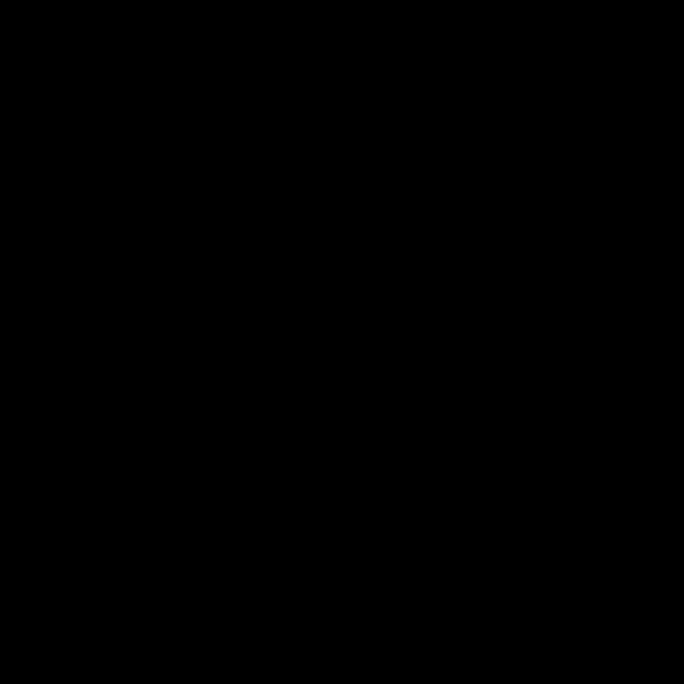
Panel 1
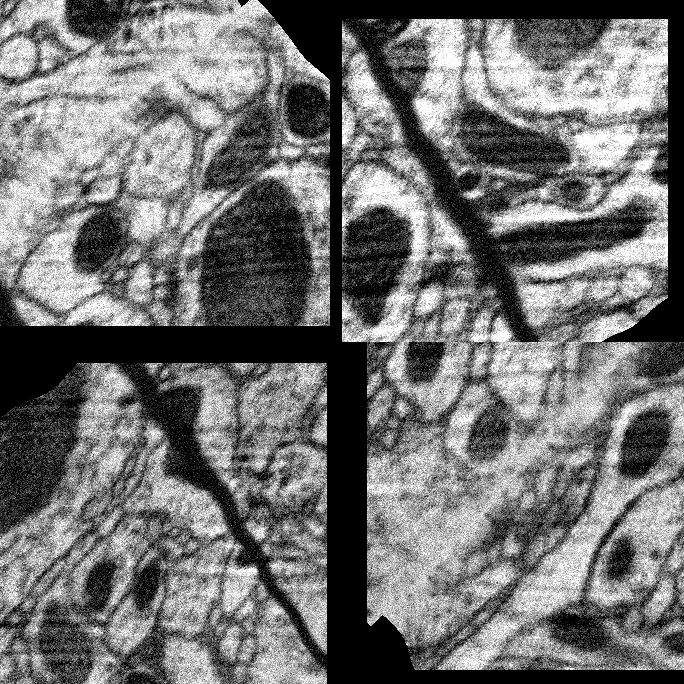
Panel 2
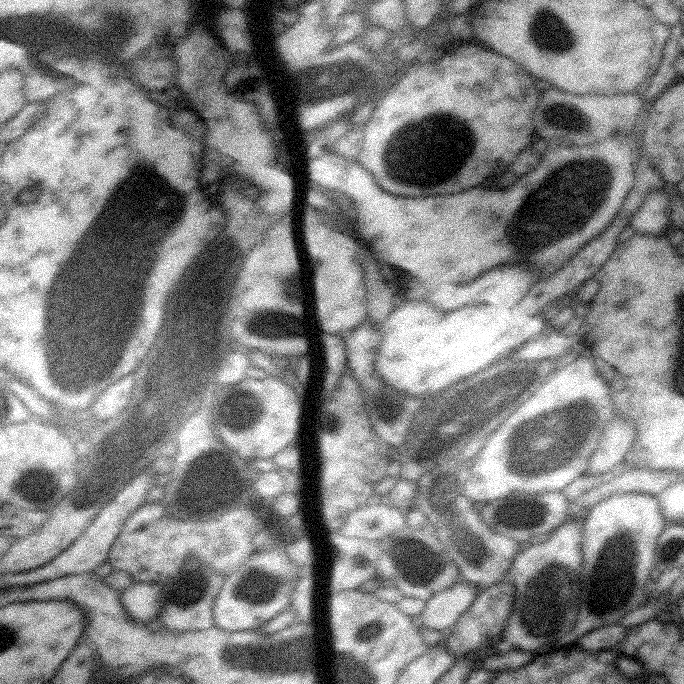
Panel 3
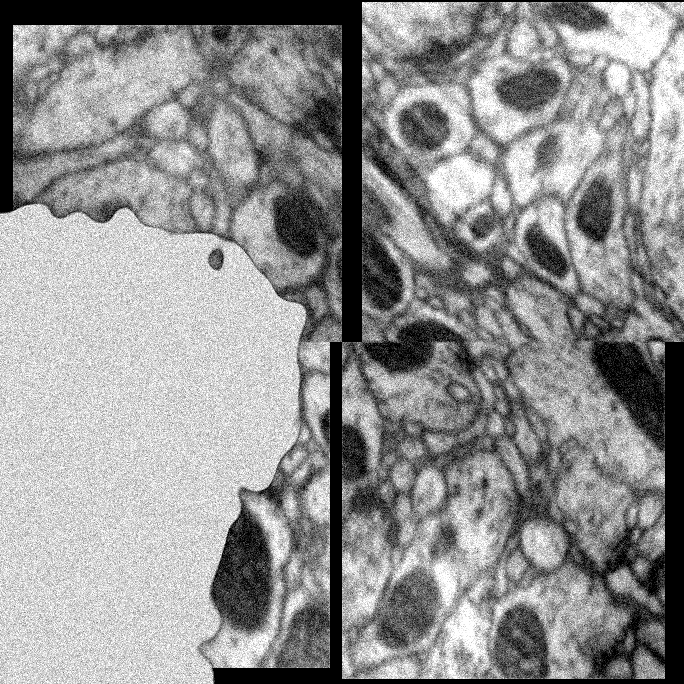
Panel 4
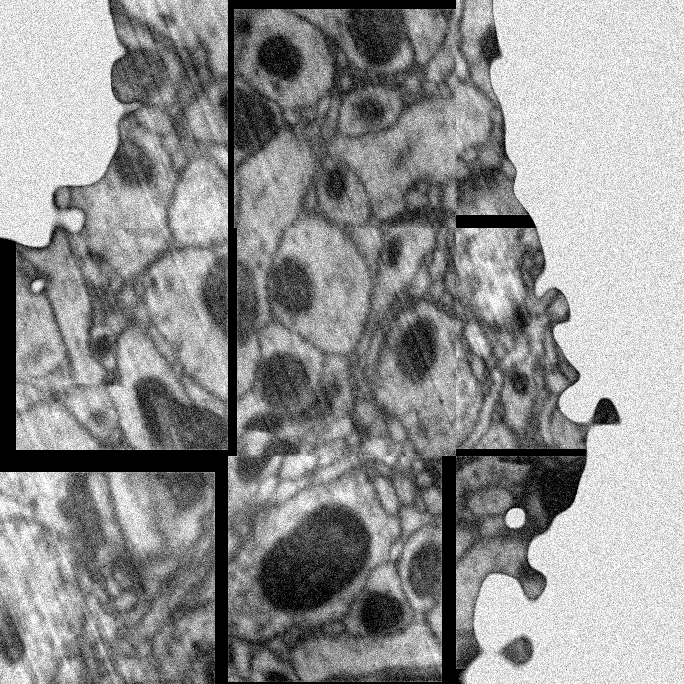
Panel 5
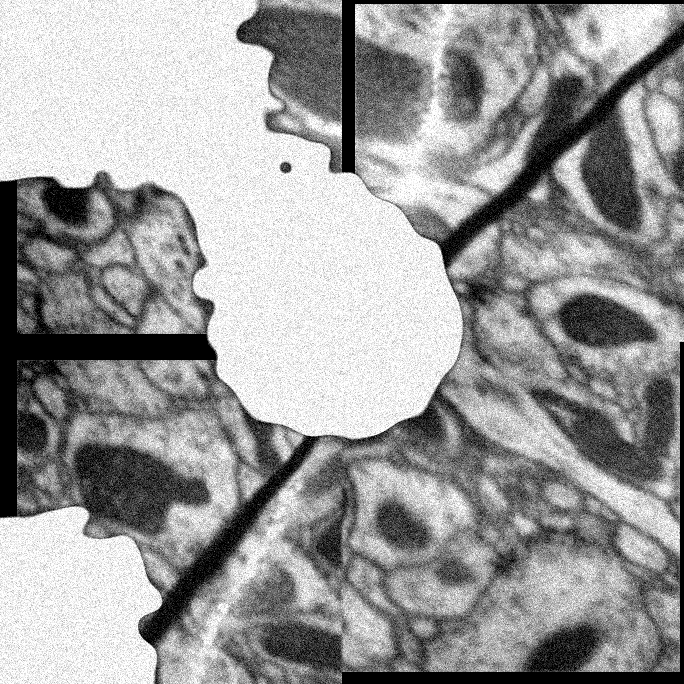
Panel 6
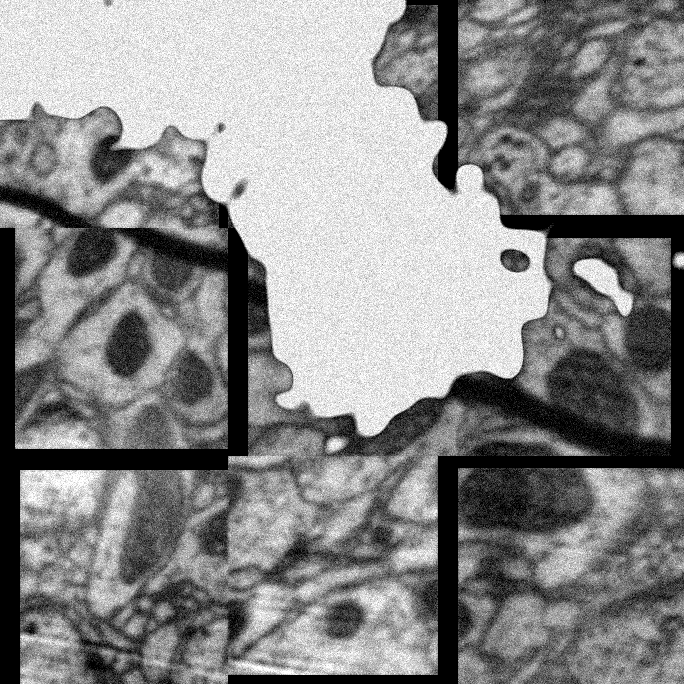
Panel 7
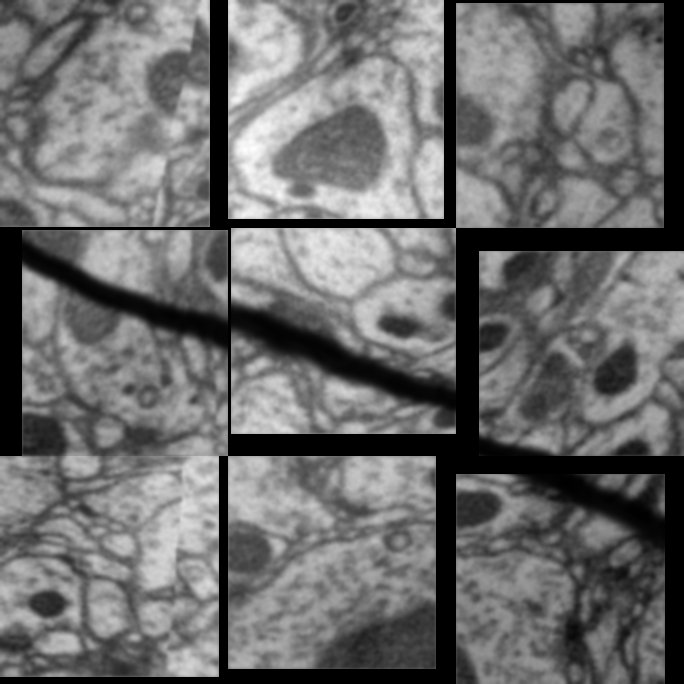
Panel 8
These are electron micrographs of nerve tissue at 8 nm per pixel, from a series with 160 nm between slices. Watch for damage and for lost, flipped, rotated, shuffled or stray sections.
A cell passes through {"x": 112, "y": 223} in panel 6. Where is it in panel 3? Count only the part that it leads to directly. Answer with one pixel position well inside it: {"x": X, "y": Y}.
{"x": 142, "y": 604}

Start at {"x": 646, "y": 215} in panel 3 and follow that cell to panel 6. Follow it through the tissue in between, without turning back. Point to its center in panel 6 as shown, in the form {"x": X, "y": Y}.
{"x": 640, "y": 550}

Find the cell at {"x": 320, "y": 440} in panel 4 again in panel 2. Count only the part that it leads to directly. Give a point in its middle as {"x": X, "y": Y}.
{"x": 61, "y": 271}

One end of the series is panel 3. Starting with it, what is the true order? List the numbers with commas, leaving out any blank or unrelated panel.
3, 6, 2, 4, 8, 7, 5

